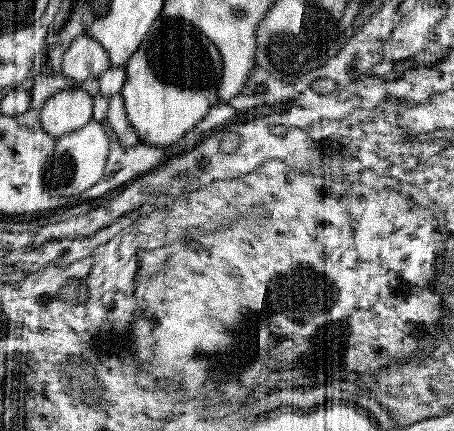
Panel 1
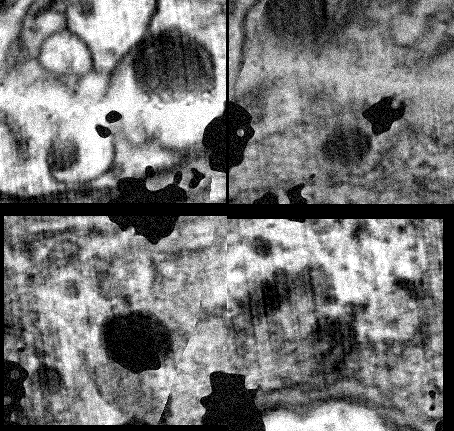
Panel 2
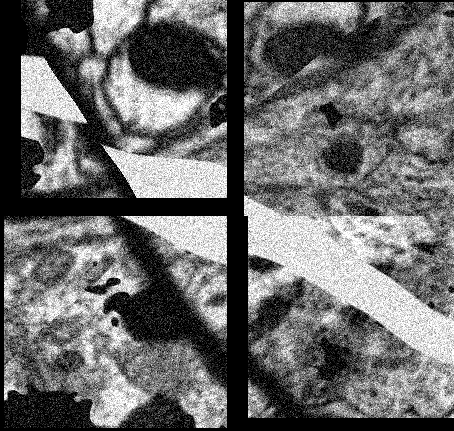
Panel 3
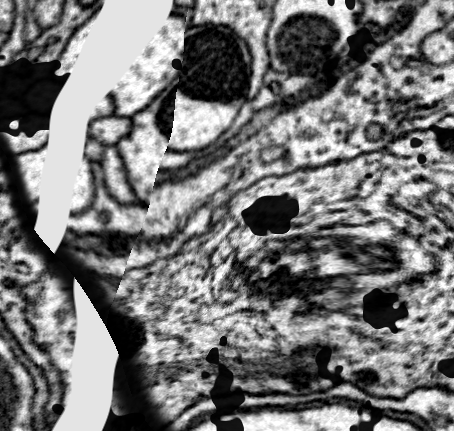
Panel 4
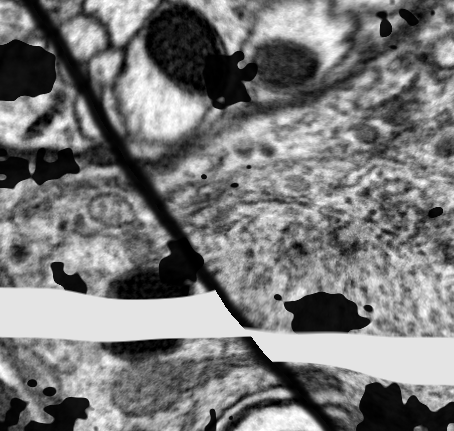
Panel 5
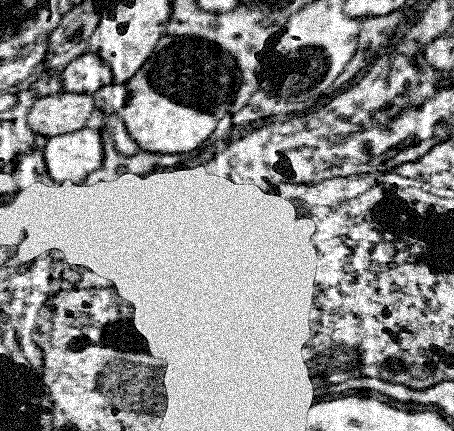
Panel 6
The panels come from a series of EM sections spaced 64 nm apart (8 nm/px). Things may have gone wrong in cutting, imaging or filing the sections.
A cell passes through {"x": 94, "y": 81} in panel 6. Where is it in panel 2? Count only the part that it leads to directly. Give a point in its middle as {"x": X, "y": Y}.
{"x": 63, "y": 53}

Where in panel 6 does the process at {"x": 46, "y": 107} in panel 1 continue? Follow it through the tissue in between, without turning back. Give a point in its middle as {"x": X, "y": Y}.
{"x": 57, "y": 114}

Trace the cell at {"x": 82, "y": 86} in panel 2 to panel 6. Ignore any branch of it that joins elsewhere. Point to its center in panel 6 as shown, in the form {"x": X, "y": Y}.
{"x": 109, "y": 98}

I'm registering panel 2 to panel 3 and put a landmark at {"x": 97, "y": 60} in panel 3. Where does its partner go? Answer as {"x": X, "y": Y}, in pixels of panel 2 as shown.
{"x": 97, "y": 81}

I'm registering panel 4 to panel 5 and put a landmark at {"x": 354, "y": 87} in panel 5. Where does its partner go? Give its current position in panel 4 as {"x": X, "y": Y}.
{"x": 363, "y": 77}

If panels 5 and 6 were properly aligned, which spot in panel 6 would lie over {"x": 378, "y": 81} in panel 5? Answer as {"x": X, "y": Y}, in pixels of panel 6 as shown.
{"x": 375, "y": 84}

